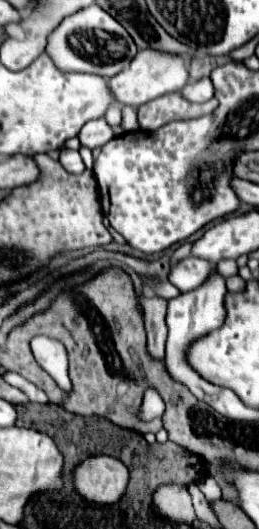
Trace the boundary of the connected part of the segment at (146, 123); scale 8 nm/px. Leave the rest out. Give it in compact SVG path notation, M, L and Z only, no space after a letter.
M172 92L172 94L160 96L158 100L152 100L150 104L142 104L142 108L138 108L138 122L142 130L152 132L172 120L186 120L186 118L212 114L216 106L218 106L216 98L196 104L186 100L180 92Z

